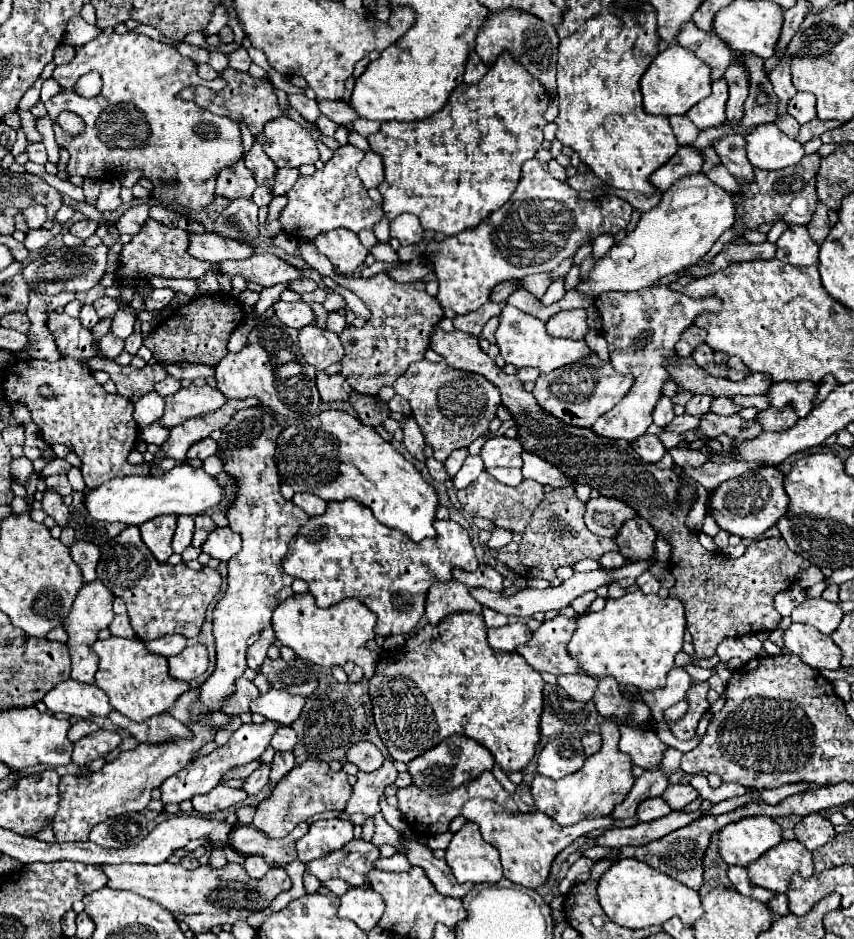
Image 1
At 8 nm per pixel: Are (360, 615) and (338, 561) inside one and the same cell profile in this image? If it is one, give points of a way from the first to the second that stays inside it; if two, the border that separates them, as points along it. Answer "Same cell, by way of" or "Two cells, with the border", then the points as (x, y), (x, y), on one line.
Two cells, with the border (309, 591), (315, 597), (316, 604), (320, 608), (336, 605), (346, 598), (360, 600), (362, 604), (365, 604), (373, 613), (377, 614), (375, 635)

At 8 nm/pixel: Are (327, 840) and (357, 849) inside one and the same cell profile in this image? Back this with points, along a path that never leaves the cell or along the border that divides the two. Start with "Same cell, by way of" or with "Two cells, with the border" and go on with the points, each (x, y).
Two cells, with the border (307, 865), (312, 860), (325, 858), (332, 852), (341, 850), (354, 838)

